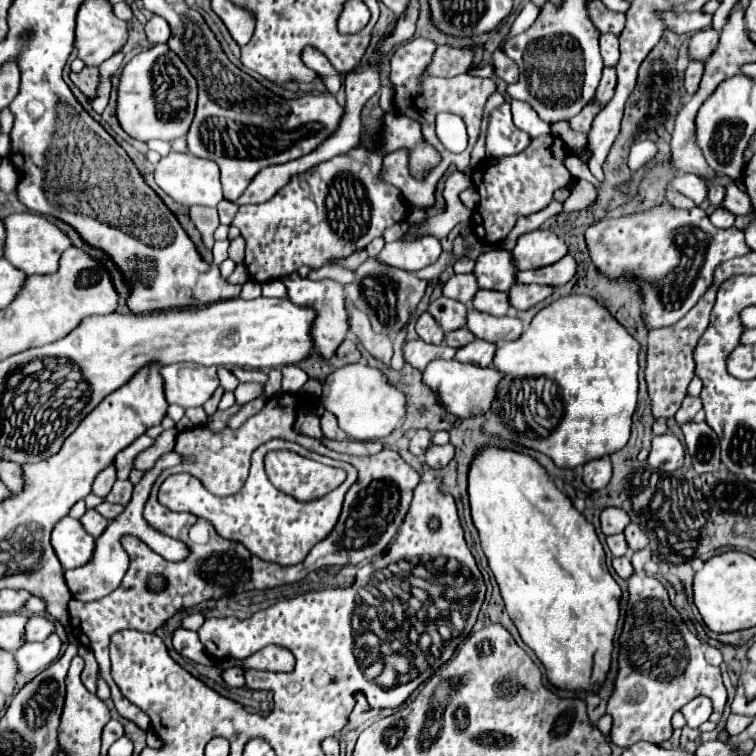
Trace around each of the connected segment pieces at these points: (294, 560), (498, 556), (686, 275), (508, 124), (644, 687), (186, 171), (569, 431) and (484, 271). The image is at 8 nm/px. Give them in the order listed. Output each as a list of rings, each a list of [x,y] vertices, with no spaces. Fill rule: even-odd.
[[[270,440],[266,444],[256,448],[252,454],[252,468],[246,484],[242,486],[242,490],[234,496],[212,496],[204,484],[192,476],[192,474],[172,474],[168,476],[160,490],[158,490],[158,500],[162,504],[166,504],[170,510],[174,512],[190,512],[194,516],[200,516],[208,522],[214,524],[214,528],[218,530],[218,534],[222,534],[228,540],[236,540],[242,542],[252,554],[256,554],[262,560],[268,562],[278,562],[281,566],[292,566],[302,562],[308,552],[318,544],[318,540],[326,538],[332,532],[332,526],[336,526],[340,510],[342,510],[342,502],[344,502],[344,494],[348,492],[348,488],[356,482],[358,472],[352,464],[348,462],[338,462],[326,456],[310,452],[302,446],[293,442],[284,442],[284,440]],[[270,450],[291,450],[301,456],[322,462],[322,464],[332,464],[338,466],[342,470],[348,472],[348,478],[344,480],[344,484],[340,484],[336,490],[328,492],[324,498],[316,500],[316,502],[298,502],[296,498],[276,490],[266,477],[264,469],[264,458]]]
[[[484,446],[476,452],[474,460],[470,462],[470,468],[468,468],[468,496],[470,496],[470,512],[472,512],[472,522],[480,534],[480,544],[482,544],[482,550],[484,550],[484,556],[488,558],[488,566],[500,586],[500,592],[502,592],[502,598],[506,602],[506,610],[514,622],[514,626],[518,628],[520,632],[520,638],[524,640],[526,646],[530,646],[534,650],[534,654],[538,656],[538,660],[544,664],[546,668],[546,676],[548,680],[558,686],[558,688],[566,688],[566,690],[578,690],[578,692],[586,692],[586,690],[596,690],[606,672],[610,670],[610,656],[612,656],[612,638],[614,638],[614,632],[616,632],[616,624],[618,624],[618,616],[620,616],[620,608],[618,608],[618,602],[620,602],[620,596],[622,596],[622,590],[620,586],[616,584],[616,580],[610,576],[608,572],[608,566],[604,562],[604,548],[596,536],[596,530],[594,526],[586,520],[586,516],[582,512],[578,512],[574,508],[574,504],[570,502],[570,498],[560,492],[550,474],[544,470],[544,466],[540,466],[532,456],[528,454],[522,454],[522,452],[514,452],[514,450],[508,450],[508,448],[498,448],[498,446]]]
[[[664,204],[660,208],[652,208],[642,214],[634,216],[622,216],[622,218],[610,218],[600,220],[586,230],[586,242],[590,250],[590,258],[596,264],[596,268],[610,278],[620,278],[624,274],[634,274],[640,280],[640,290],[644,296],[644,318],[650,328],[662,328],[678,322],[700,298],[702,292],[708,290],[712,282],[714,268],[730,260],[734,256],[744,256],[750,252],[750,248],[744,242],[744,234],[736,228],[722,230],[710,224],[708,214],[700,208],[692,210],[676,210],[670,204]]]
[[[508,102],[492,110],[486,130],[486,156],[510,156],[520,152],[528,144],[530,136],[514,126]]]
[[[632,574],[628,580],[628,608],[618,642],[618,674],[606,706],[612,716],[610,740],[614,744],[632,746],[640,740],[660,744],[668,740],[672,736],[672,714],[700,694],[712,700],[714,712],[724,712],[726,688],[720,668],[704,660],[700,640],[682,622],[668,600],[666,588],[656,578]]]
[[[170,152],[164,156],[154,170],[154,180],[156,184],[178,204],[182,206],[216,206],[224,196],[222,196],[222,186],[220,186],[220,170],[212,160],[204,160],[192,154],[178,154]]]
[[[566,296],[566,298],[560,298],[560,300],[554,300],[552,304],[548,304],[546,308],[542,308],[530,322],[530,326],[524,330],[524,334],[512,342],[504,342],[496,356],[494,356],[494,366],[498,370],[502,370],[504,378],[498,386],[498,394],[496,394],[496,400],[494,400],[494,406],[490,408],[490,412],[486,414],[486,424],[484,424],[484,432],[492,438],[498,438],[502,446],[528,446],[528,448],[534,448],[534,450],[540,450],[544,452],[546,456],[550,456],[554,460],[556,466],[560,468],[576,468],[576,466],[582,466],[590,460],[596,460],[596,458],[604,458],[604,456],[610,456],[612,452],[616,450],[622,450],[630,438],[630,424],[632,424],[632,414],[636,410],[636,400],[638,400],[638,352],[640,352],[640,342],[634,340],[626,330],[624,326],[620,326],[612,314],[602,306],[598,304],[594,298],[590,296]]]
[[[492,250],[480,254],[476,260],[474,274],[478,278],[480,288],[508,292],[516,282],[516,264],[514,256],[508,250]]]

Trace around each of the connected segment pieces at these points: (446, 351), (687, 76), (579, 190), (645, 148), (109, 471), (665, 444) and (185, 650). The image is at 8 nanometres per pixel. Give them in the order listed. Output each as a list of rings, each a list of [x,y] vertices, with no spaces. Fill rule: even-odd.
[[[412,340],[404,344],[404,360],[418,370],[424,370],[436,358],[454,358],[454,354],[456,354],[456,348],[448,348],[444,344],[434,346],[422,340]]]
[[[690,62],[686,72],[684,72],[684,90],[686,90],[686,94],[692,96],[698,90],[700,78],[702,78],[702,62]]]
[[[579,180],[569,197],[564,201],[562,212],[570,213],[583,210],[594,204],[596,198],[597,190],[595,187],[586,180]]]
[[[638,140],[633,143],[630,149],[628,166],[635,172],[648,162],[655,159],[657,154],[657,146],[651,140]]]
[[[112,464],[106,470],[102,470],[102,474],[98,474],[98,478],[94,480],[94,486],[92,486],[92,494],[104,498],[110,492],[110,488],[112,488],[114,482],[116,482],[116,468]]]
[[[672,432],[654,436],[652,450],[648,456],[650,466],[654,466],[656,470],[672,472],[672,470],[678,470],[678,466],[682,466],[682,462],[684,462],[684,446]]]
[[[178,628],[174,632],[174,648],[176,648],[178,654],[182,654],[184,658],[190,658],[190,660],[194,660],[198,664],[206,664],[206,666],[214,664],[214,660],[206,654],[206,648],[200,642],[200,638],[198,638],[196,632]]]

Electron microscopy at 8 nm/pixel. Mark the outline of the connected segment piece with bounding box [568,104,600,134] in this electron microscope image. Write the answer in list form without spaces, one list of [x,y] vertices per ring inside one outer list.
[[[588,104],[588,106],[584,106],[582,108],[582,112],[580,114],[576,114],[568,124],[570,124],[570,128],[572,130],[576,130],[576,132],[588,132],[590,130],[590,124],[592,124],[592,120],[594,120],[594,116],[600,112],[600,108],[598,106],[594,106],[594,104]]]

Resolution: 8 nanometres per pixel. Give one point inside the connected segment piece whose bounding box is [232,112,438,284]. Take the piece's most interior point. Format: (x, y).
(341, 205)

